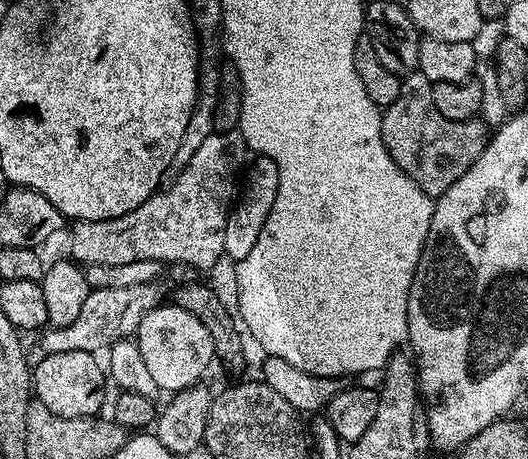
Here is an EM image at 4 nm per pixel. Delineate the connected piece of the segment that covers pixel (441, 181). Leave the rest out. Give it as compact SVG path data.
M412 72L402 78L400 95L396 103L385 106L382 113L382 138L384 147L392 159L418 186L432 198L441 197L484 151L490 141L491 130L485 121L453 121L444 119L432 103L433 84L427 82L424 74Z

